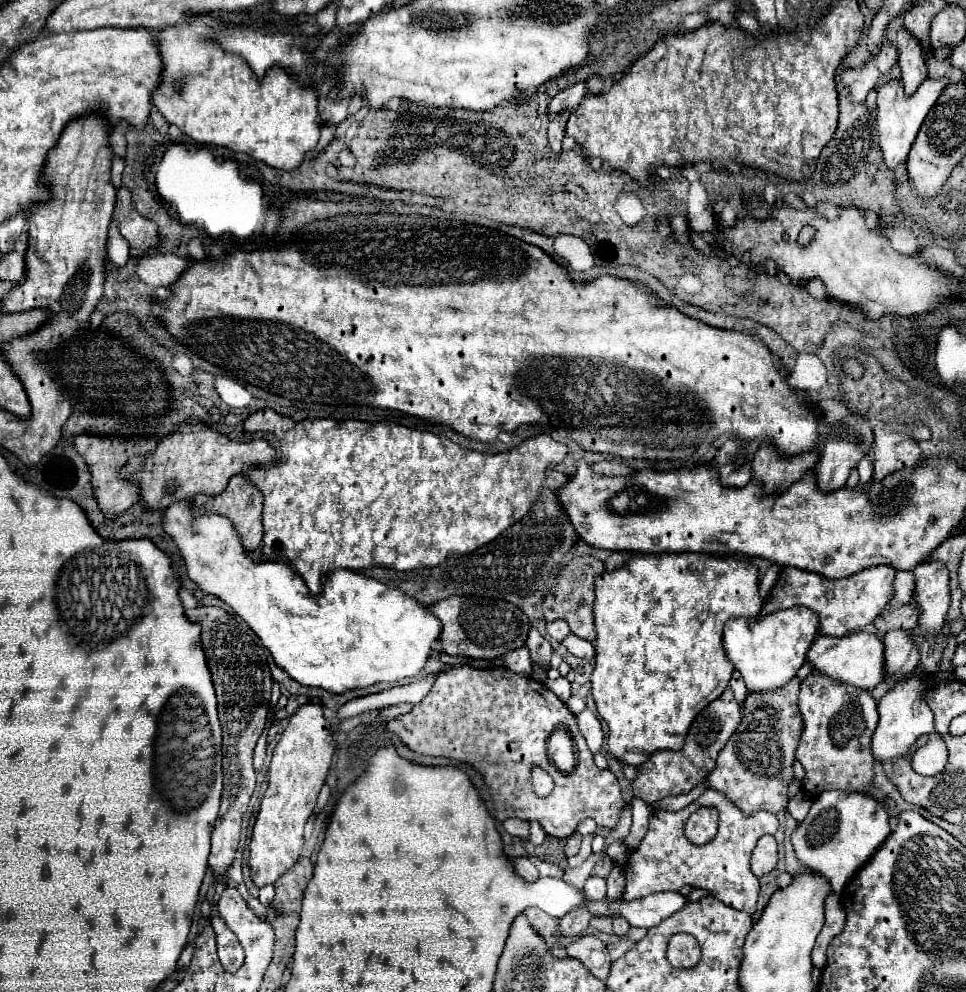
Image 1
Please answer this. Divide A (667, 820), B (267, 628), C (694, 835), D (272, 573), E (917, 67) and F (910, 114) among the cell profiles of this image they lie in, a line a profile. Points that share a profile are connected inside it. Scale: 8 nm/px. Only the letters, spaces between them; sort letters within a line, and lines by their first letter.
A
B D
C
E
F

